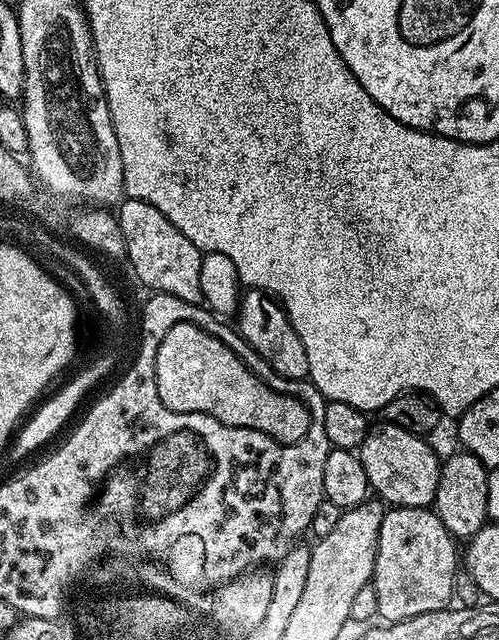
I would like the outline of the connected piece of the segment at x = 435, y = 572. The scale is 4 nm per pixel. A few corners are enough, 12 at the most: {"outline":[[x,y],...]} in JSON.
{"outline":[[388,508],[371,585],[384,622],[448,608],[456,538]]}

